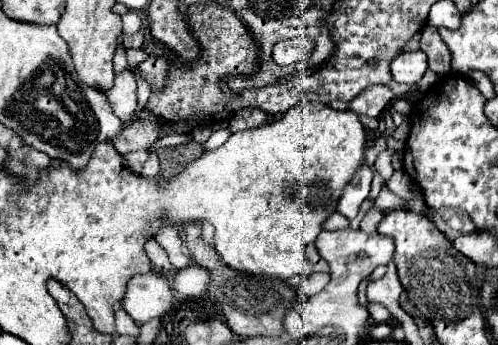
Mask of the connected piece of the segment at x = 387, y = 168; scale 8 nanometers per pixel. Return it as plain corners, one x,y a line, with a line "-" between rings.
387,147
378,155
374,163
376,170
380,173
381,177
384,180
388,180
394,173
394,169
391,165
392,154
392,148

